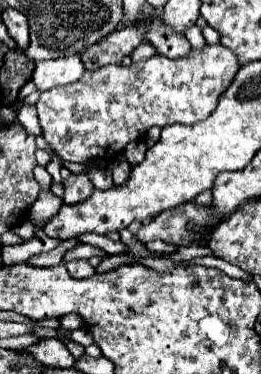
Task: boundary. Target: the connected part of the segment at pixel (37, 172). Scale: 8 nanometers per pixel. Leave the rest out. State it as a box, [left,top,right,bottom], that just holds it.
[34,167,52,191]

